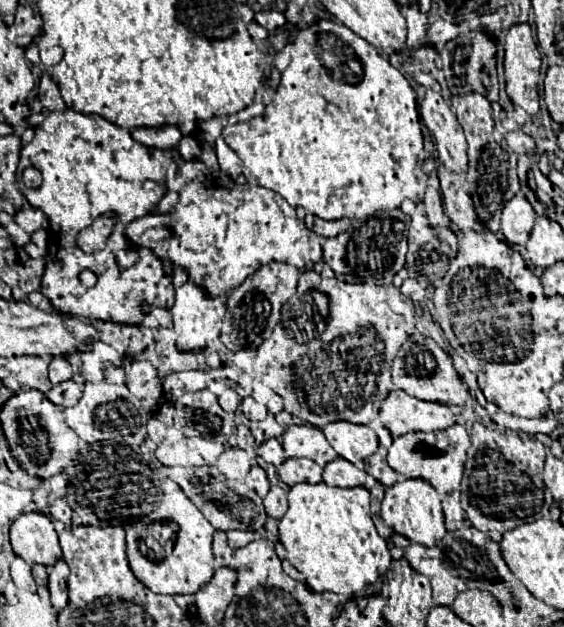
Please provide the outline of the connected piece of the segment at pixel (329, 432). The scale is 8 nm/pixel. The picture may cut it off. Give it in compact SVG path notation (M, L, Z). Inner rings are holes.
M335 421L335 423L325 425L321 431L325 433L325 439L329 441L329 445L337 453L337 457L341 457L353 465L359 465L355 466L363 477L363 485L359 486L370 491L377 481L367 473L364 463L379 447L379 439L373 433L373 429L369 429L365 425L353 425L347 421Z

